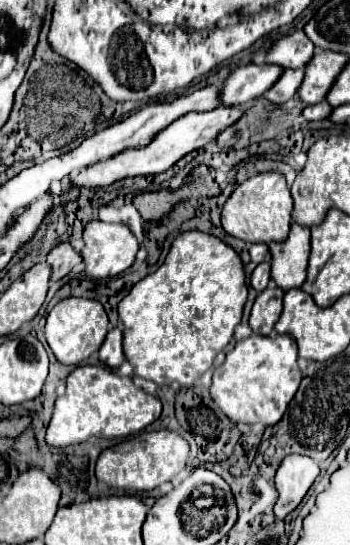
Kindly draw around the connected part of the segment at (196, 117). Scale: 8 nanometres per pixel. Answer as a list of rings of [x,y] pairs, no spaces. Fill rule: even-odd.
[[[218,107],[218,109],[206,111],[206,113],[184,115],[184,117],[176,119],[174,123],[170,123],[170,127],[162,129],[146,147],[140,147],[134,151],[122,151],[122,155],[114,155],[114,159],[102,159],[102,163],[94,163],[94,167],[86,167],[78,175],[74,175],[72,183],[80,185],[80,187],[106,187],[118,179],[162,173],[162,171],[170,169],[178,159],[182,159],[192,149],[202,149],[208,143],[214,143],[214,139],[218,139],[220,131],[230,127],[230,123],[234,123],[234,119],[242,119],[242,111],[246,111],[246,109],[244,107]]]

